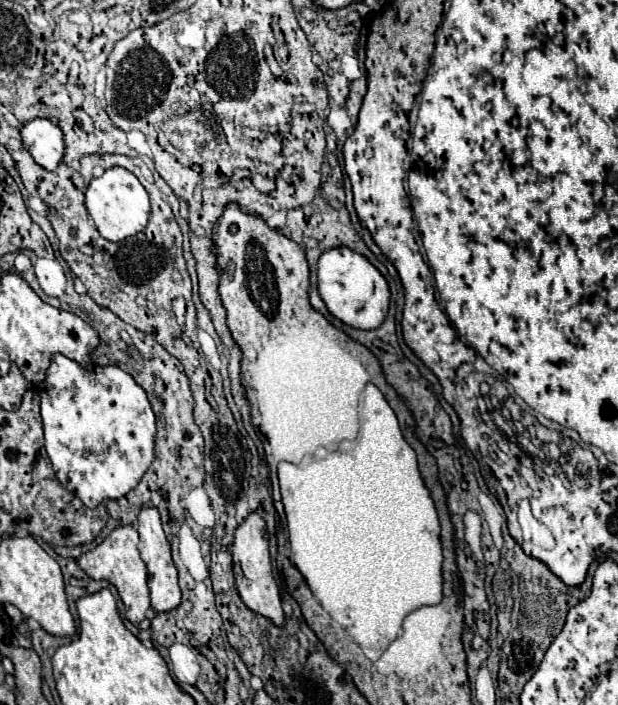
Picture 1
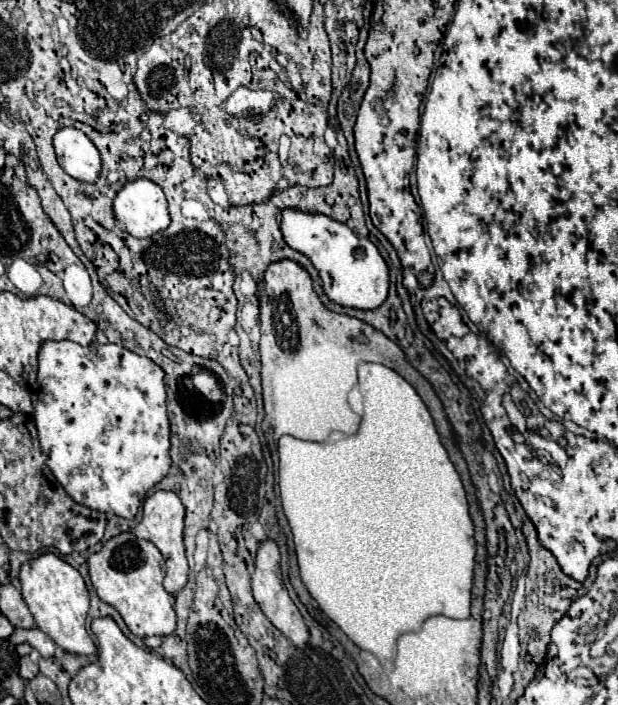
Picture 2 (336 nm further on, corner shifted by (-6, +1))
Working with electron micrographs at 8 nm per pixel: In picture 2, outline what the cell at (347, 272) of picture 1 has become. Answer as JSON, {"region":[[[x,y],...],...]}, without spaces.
{"region":[[[297,208],[281,210],[281,234],[293,250],[305,254],[317,268],[329,300],[361,310],[373,310],[385,302],[389,270],[371,240],[355,236],[349,226],[325,214],[311,214]]]}

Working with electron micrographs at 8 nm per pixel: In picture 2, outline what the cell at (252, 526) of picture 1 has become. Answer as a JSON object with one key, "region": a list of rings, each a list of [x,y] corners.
{"region":[[[265,540],[261,542],[261,548],[257,552],[257,560],[255,560],[255,572],[253,572],[253,578],[251,578],[251,586],[253,586],[253,596],[257,600],[257,604],[261,606],[263,614],[271,620],[271,624],[287,638],[291,640],[297,648],[305,646],[307,640],[309,640],[309,630],[305,626],[305,620],[301,616],[301,612],[297,610],[297,606],[293,604],[293,600],[289,598],[289,592],[283,584],[283,578],[281,578],[281,568],[279,568],[279,562],[281,562],[281,556],[279,556],[279,548],[273,540]]]}

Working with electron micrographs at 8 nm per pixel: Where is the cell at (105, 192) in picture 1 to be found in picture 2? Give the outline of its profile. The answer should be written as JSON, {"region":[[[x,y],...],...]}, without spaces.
{"region":[[[147,178],[127,182],[119,190],[113,210],[115,218],[121,220],[135,238],[151,238],[171,222],[163,190]]]}

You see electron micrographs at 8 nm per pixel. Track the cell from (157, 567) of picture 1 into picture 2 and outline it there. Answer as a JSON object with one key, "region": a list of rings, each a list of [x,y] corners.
{"region":[[[159,490],[145,500],[143,520],[133,528],[133,534],[137,538],[151,540],[161,550],[161,554],[165,554],[165,566],[167,566],[165,590],[169,594],[177,594],[187,584],[189,568],[187,568],[187,556],[185,556],[185,546],[183,546],[183,518],[185,518],[185,506],[181,504],[179,496],[175,492]]]}

